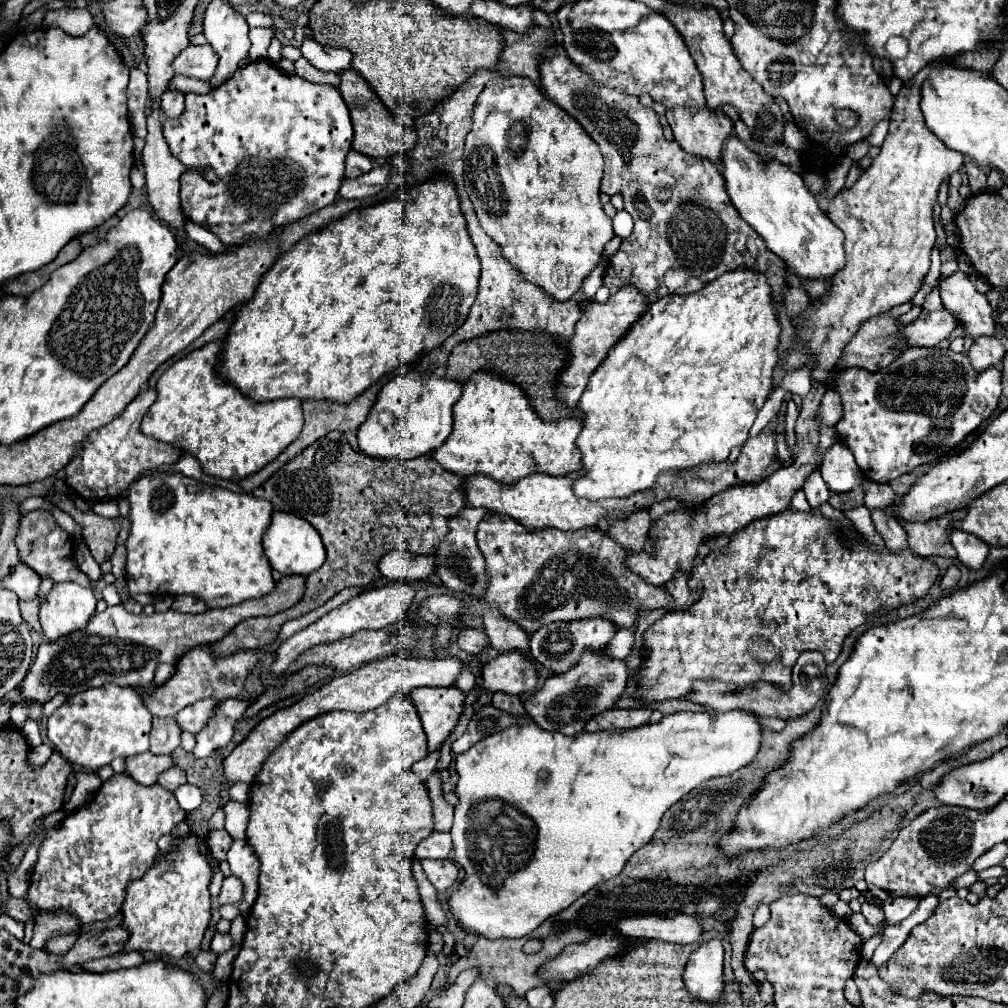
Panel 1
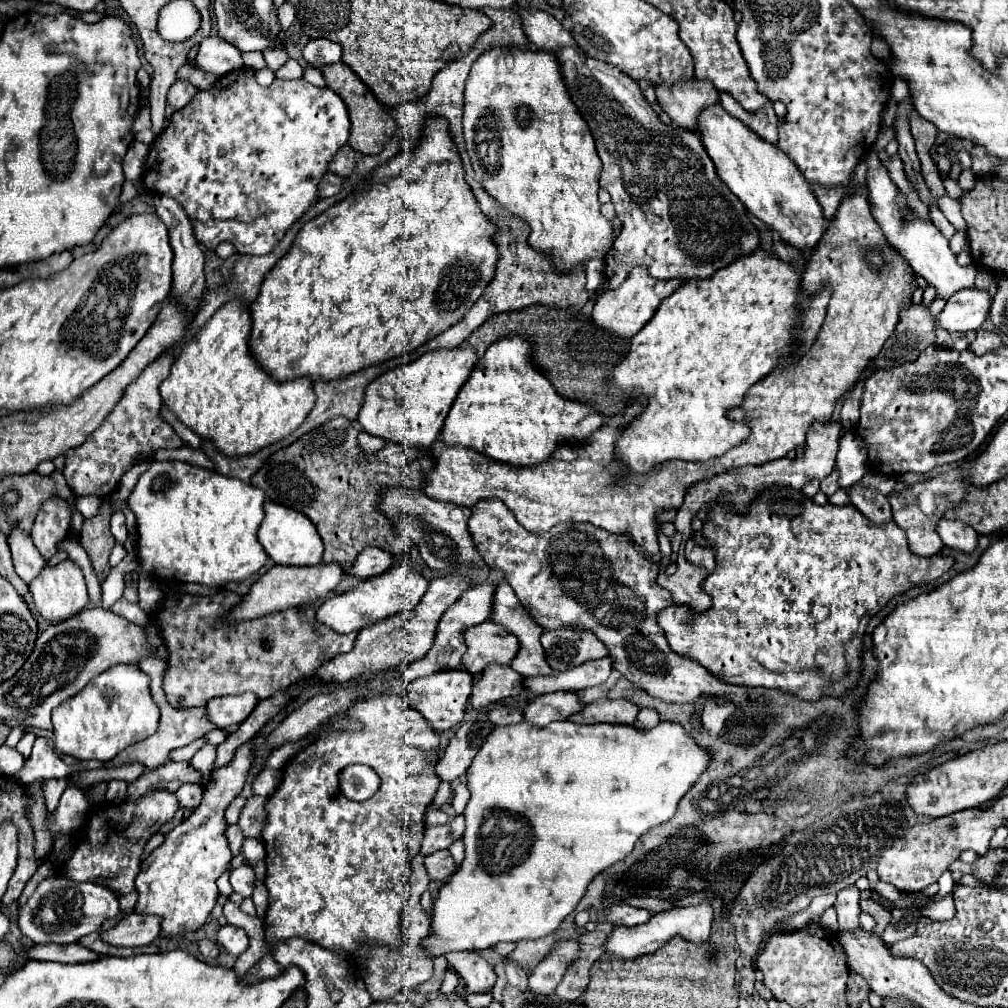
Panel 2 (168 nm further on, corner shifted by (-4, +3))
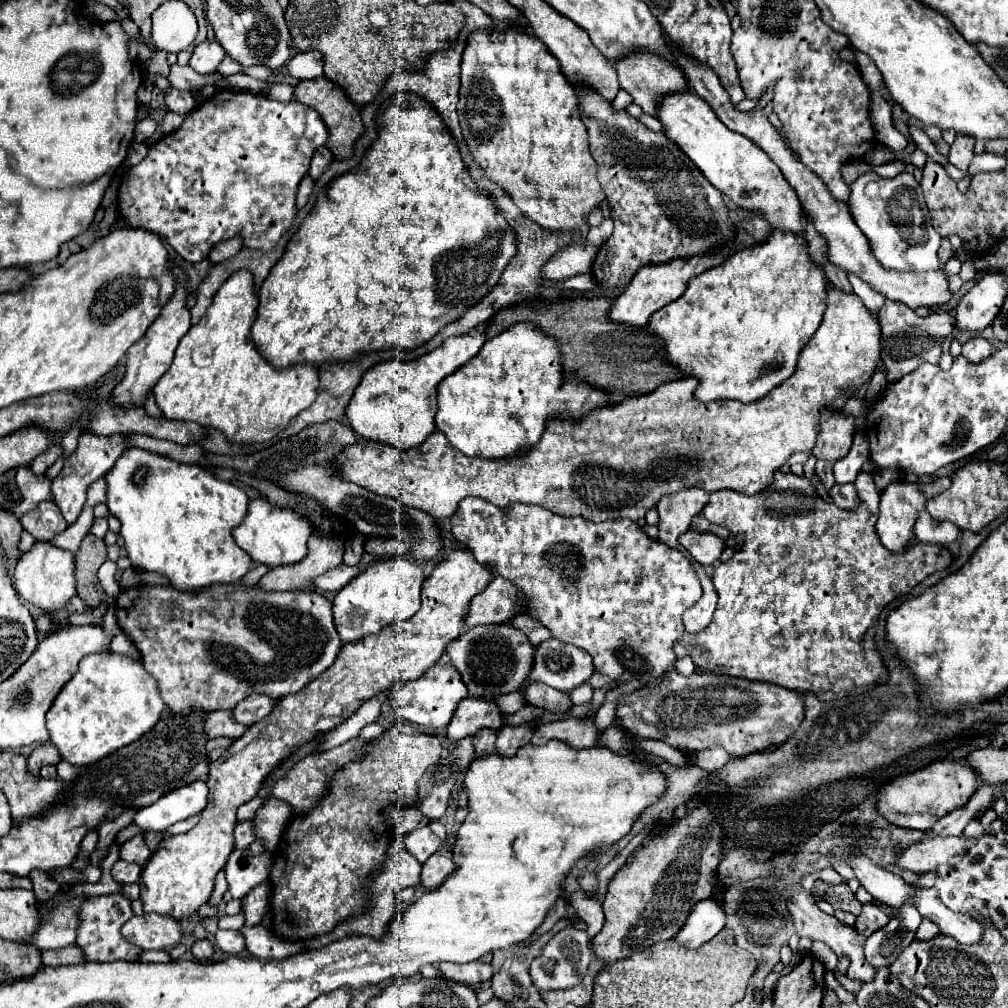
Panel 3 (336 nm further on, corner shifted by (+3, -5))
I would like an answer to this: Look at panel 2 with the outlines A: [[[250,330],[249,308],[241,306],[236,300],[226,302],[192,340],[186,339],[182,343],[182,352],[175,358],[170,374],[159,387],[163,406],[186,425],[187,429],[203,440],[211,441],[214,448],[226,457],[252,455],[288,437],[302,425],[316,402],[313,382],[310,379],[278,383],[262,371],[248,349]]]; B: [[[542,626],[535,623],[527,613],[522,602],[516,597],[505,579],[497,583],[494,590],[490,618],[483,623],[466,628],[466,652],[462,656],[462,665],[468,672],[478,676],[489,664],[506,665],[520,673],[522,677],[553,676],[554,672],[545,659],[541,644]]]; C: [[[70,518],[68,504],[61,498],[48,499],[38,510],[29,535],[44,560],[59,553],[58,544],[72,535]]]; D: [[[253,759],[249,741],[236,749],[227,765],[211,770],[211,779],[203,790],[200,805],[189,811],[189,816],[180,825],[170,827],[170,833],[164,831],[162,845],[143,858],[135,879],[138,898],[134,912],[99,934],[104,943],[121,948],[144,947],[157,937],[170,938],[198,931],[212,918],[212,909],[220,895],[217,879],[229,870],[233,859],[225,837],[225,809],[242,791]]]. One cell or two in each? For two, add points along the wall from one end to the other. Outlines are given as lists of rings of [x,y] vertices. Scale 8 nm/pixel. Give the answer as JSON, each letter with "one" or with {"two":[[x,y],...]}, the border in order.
{"A":"one","B":{"two":[[489,620],[493,620],[505,628],[517,641],[518,648],[509,665]]},"C":"one","D":{"two":[[134,912],[157,915],[160,918],[159,936]]}}

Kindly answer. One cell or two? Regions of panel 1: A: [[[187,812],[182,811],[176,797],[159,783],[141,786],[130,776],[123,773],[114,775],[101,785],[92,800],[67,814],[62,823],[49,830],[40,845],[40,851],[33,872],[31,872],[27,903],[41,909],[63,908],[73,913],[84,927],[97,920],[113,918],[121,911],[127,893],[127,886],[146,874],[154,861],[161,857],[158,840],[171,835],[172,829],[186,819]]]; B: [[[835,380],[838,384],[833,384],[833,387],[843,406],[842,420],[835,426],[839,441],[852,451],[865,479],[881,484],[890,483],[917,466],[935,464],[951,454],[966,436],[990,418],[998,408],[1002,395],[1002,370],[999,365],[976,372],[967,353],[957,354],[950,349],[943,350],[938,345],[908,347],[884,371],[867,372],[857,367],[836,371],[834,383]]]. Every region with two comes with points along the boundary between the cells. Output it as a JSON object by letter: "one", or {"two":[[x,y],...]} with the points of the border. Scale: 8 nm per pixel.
{"A":"one","B":"one"}

